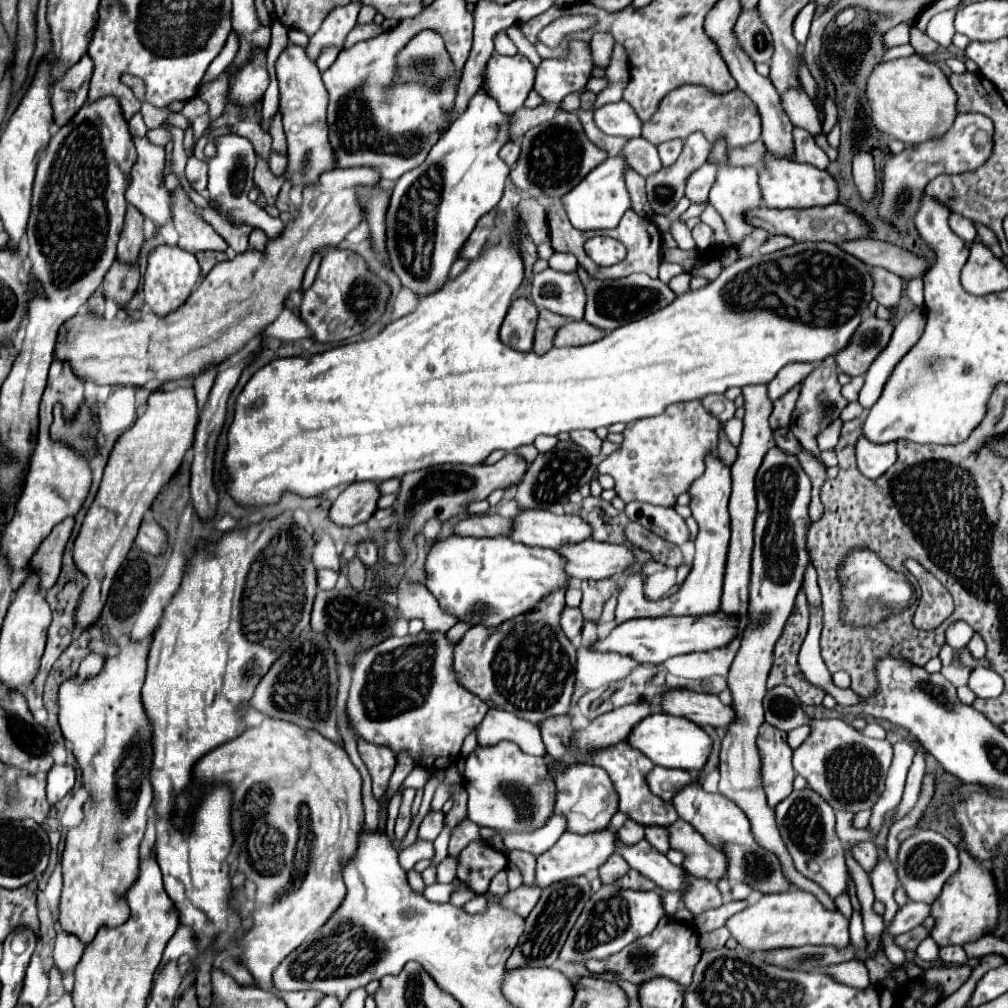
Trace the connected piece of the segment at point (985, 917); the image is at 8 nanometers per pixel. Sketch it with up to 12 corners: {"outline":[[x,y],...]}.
{"outline":[[963,850],[931,904],[937,946],[965,946],[999,924],[991,868]]}

